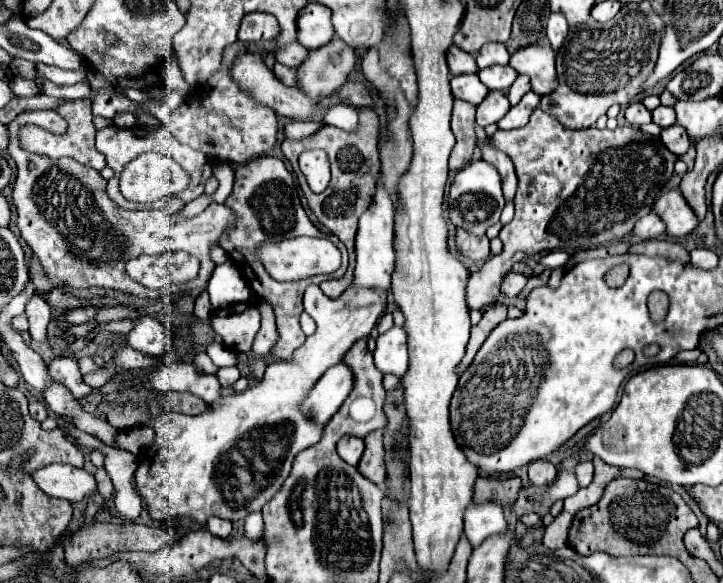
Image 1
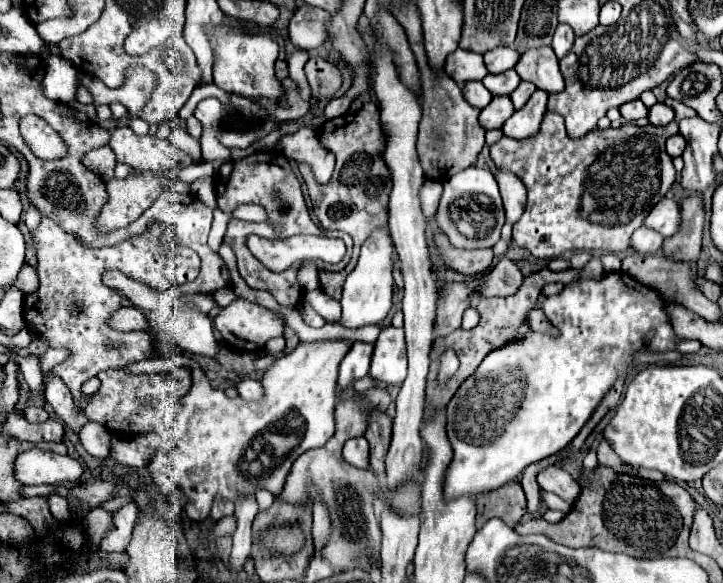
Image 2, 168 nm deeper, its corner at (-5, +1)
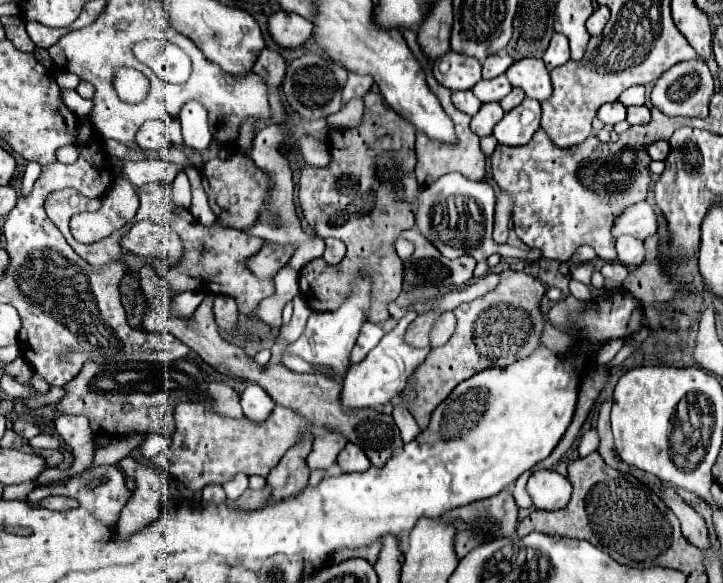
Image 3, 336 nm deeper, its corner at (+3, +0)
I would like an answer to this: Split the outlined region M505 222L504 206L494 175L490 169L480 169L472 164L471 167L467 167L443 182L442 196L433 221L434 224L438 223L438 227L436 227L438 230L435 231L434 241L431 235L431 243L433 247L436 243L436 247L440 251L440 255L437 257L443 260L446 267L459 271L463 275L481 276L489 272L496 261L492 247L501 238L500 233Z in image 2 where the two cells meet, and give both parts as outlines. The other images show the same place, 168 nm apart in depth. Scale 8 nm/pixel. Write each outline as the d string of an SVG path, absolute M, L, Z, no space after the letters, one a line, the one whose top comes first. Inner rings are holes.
M472 164L443 182L443 192L433 223L444 232L454 247L461 249L492 248L501 238L505 224L501 194L490 169L480 169Z
M436 230L434 241L431 235L431 243L438 247L440 255L446 267L459 271L463 275L481 276L489 272L494 264L495 257L492 248L485 249L461 249L454 247L449 237L444 232Z

